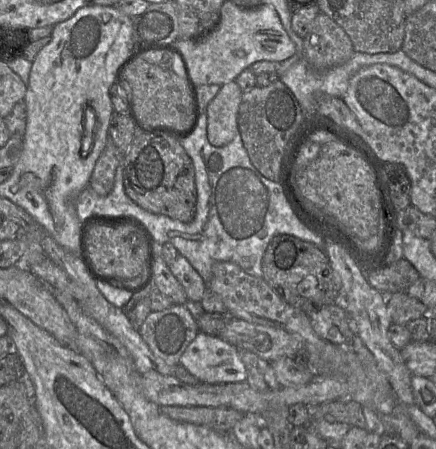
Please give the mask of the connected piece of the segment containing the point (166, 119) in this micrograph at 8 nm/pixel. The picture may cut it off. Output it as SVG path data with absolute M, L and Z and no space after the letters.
M138 58L124 70L123 79L130 90L133 115L140 124L178 131L190 126L193 120L190 91L185 80L171 69L162 69Z

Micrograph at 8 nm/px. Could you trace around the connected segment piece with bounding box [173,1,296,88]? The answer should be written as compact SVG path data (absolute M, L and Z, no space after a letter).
M229 1L222 4L220 20L210 32L199 38L178 39L173 43L182 54L192 83L197 88L201 85L224 85L235 81L253 63L282 62L296 53L295 45L284 30L273 6L240 8Z

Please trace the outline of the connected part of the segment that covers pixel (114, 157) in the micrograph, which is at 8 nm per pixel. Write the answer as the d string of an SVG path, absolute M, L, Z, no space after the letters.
M110 136L106 146L98 158L89 186L99 195L108 195L114 186L115 173L117 167L122 163L124 153L121 153Z

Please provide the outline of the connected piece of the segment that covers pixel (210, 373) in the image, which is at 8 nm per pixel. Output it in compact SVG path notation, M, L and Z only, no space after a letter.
M199 331L181 355L179 363L202 383L240 383L247 379L237 347L218 335Z

